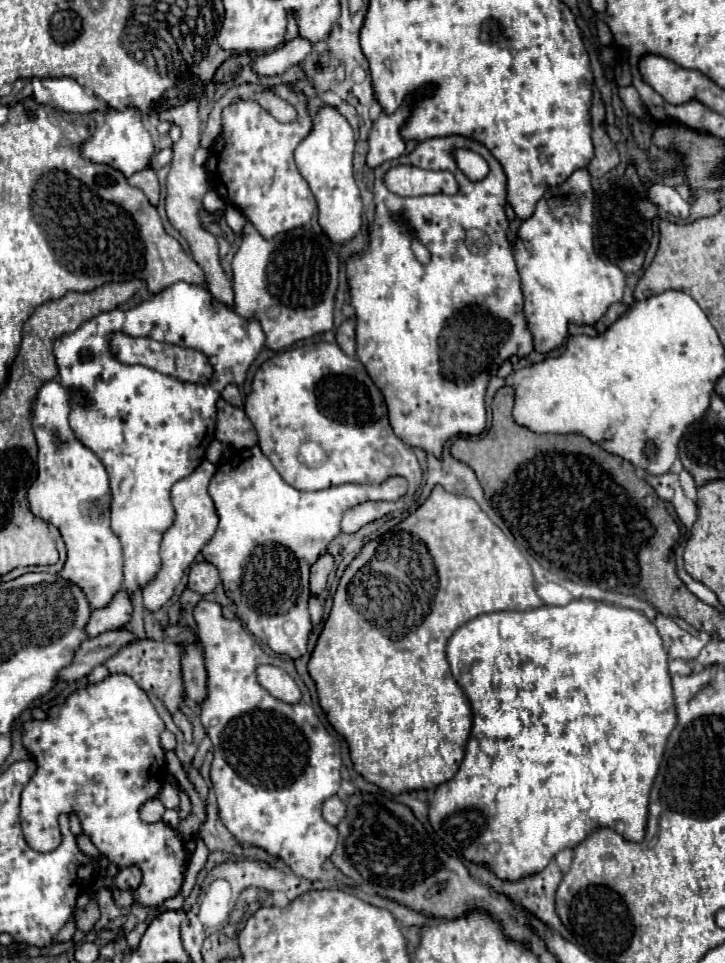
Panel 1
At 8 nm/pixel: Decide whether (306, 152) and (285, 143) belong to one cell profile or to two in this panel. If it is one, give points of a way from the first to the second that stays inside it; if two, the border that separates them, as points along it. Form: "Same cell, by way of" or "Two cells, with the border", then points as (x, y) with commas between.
Two cells, with the border (312, 117), (312, 131), (294, 150), (294, 156), (296, 166), (302, 178), (306, 180), (316, 199), (317, 213), (315, 217)

